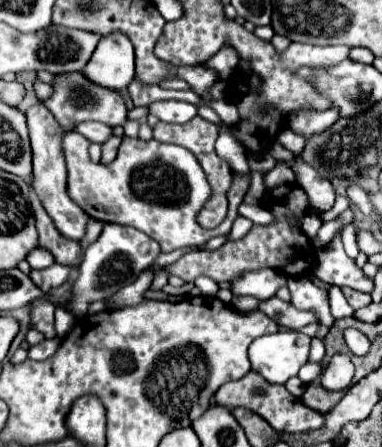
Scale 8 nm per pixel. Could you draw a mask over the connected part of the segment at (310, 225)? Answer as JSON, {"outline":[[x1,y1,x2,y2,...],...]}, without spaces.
{"outline":[[314,213,307,214,302,221,302,230,310,239,313,239,317,235,319,226,321,226,321,220]]}

